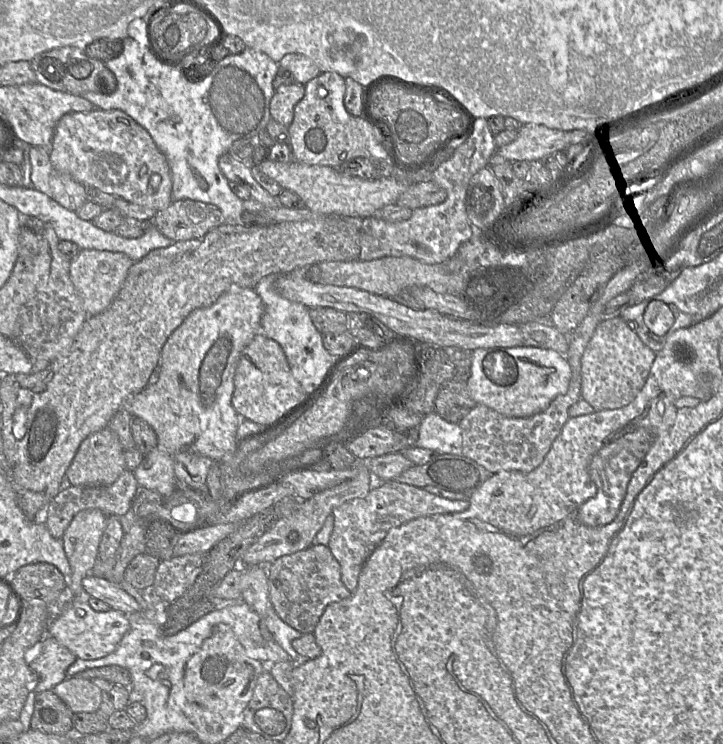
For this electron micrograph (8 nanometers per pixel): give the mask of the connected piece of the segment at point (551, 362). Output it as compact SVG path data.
M533 346L479 348L468 352L470 376L466 382L473 401L511 418L525 418L543 411L558 395L567 392L571 367L566 356Z

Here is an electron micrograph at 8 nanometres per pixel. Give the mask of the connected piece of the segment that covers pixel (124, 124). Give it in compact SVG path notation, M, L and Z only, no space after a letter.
M121 110L69 113L55 126L48 149L53 168L84 185L156 212L172 202L171 171L149 133Z

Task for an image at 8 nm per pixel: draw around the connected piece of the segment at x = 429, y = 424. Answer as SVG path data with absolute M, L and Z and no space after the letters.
M434 411L423 416L414 446L429 449L434 454L462 455L462 431L459 423L450 423Z

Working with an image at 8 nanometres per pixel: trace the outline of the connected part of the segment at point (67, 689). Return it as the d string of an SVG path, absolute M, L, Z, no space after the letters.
M78 677L66 678L52 692L73 714L97 712L102 703L102 693L90 680Z

